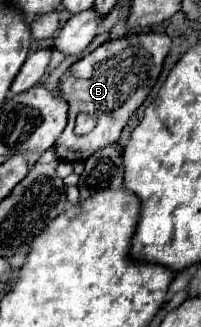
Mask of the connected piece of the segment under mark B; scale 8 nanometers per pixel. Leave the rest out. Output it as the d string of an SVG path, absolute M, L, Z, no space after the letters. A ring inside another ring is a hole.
M130 33L120 39L102 43L98 49L78 59L60 79L60 97L68 103L68 125L56 139L56 153L60 161L86 161L104 145L116 143L128 117L142 105L154 87L164 57L170 51L170 37L160 33ZM78 113L96 117L96 127L86 135L74 135L74 119Z

